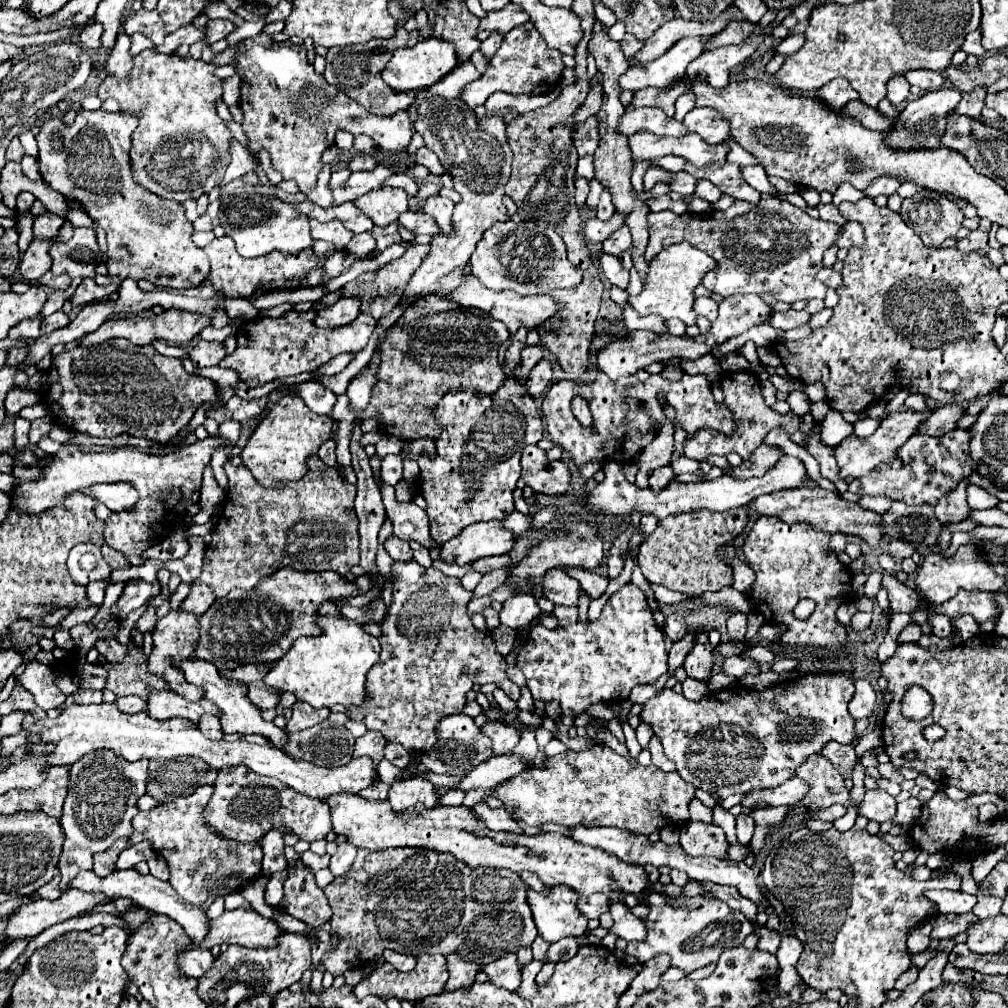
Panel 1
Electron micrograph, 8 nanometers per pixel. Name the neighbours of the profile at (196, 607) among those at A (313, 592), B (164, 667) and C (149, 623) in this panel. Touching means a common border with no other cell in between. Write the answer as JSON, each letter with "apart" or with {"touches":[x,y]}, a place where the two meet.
{"A":{"touches":[208,608]},"B":{"touches":[187,611]},"C":"apart"}

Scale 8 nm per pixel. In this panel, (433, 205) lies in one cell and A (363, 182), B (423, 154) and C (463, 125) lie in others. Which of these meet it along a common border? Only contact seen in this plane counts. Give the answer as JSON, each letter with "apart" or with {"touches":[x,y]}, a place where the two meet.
{"A":"apart","B":"apart","C":{"touches":[451,222]}}

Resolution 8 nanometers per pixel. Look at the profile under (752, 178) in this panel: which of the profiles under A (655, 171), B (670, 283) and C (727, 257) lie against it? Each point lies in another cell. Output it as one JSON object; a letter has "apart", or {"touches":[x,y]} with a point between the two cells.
{"A":"apart","B":"apart","C":{"touches":[773,196]}}

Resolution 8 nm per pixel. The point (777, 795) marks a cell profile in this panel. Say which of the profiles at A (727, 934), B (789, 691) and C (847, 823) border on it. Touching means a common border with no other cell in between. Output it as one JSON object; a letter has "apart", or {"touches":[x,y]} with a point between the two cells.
{"A":"apart","B":{"touches":[771,787]},"C":"apart"}

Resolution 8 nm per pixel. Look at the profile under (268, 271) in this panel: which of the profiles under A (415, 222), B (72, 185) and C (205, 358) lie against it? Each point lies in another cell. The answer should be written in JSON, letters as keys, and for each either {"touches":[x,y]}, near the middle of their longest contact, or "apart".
{"A":"apart","B":{"touches":[209,267]},"C":"apart"}

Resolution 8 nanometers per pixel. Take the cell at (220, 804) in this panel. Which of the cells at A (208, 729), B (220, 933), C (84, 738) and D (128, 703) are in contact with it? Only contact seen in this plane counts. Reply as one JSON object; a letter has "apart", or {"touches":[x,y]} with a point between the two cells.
{"A":"apart","B":"apart","C":{"touches":[274,778]},"D":"apart"}

